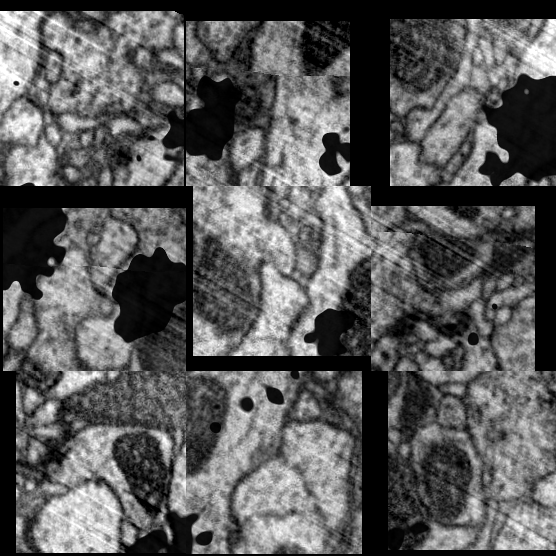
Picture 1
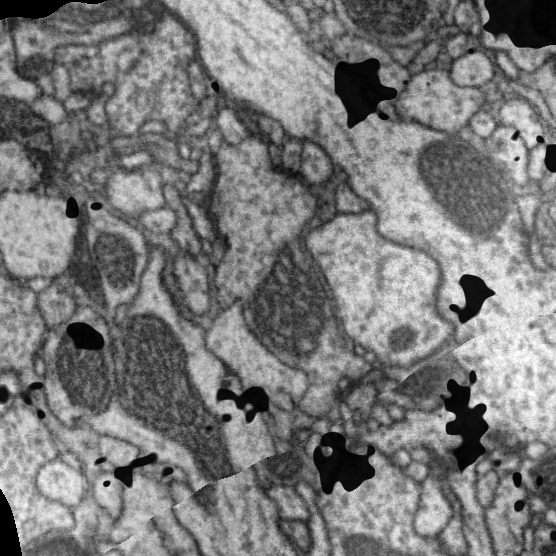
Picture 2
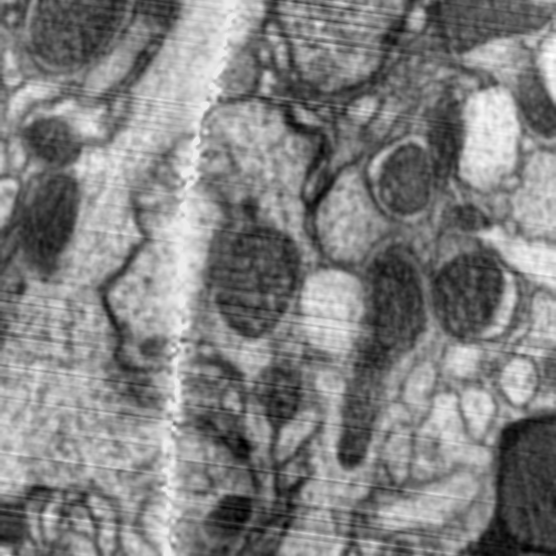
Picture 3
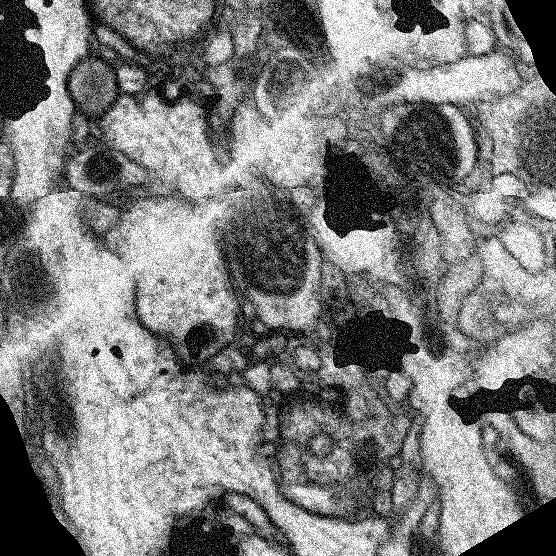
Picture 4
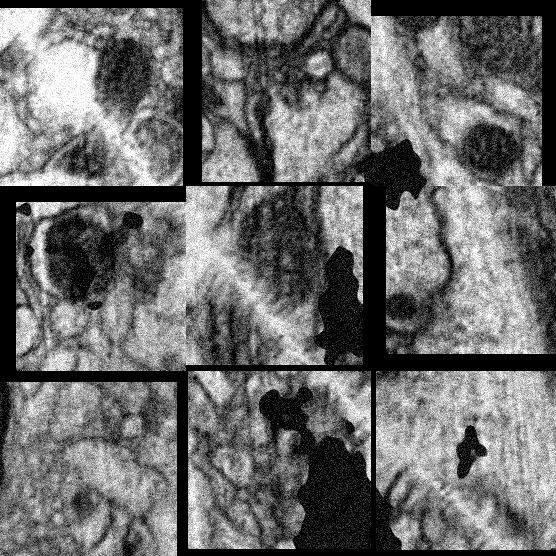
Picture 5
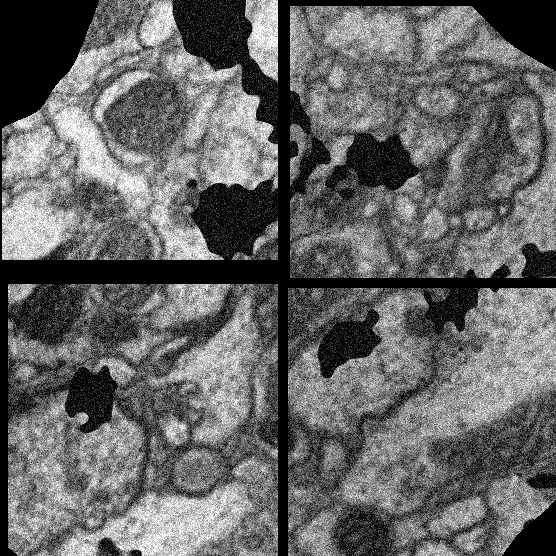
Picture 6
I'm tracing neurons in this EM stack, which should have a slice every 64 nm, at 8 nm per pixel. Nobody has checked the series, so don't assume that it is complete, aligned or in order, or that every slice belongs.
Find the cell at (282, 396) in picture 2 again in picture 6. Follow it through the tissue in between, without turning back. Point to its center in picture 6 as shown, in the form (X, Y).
(245, 152)

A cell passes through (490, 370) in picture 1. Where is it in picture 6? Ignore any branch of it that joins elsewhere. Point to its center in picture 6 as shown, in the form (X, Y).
(520, 148)

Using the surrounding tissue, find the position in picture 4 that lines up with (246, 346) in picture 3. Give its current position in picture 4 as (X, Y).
(291, 305)

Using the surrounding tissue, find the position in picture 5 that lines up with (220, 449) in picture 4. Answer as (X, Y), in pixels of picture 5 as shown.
(415, 433)

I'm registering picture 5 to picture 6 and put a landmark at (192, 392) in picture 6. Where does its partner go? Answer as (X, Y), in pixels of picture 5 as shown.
(300, 103)

